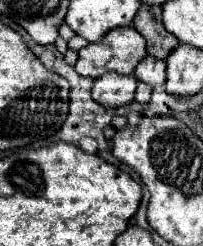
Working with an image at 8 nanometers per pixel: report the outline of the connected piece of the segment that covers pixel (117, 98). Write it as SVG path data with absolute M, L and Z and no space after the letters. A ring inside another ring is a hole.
M107 72L101 80L93 82L91 96L95 102L103 104L105 108L119 108L133 102L137 80L133 76L121 76L115 72Z

